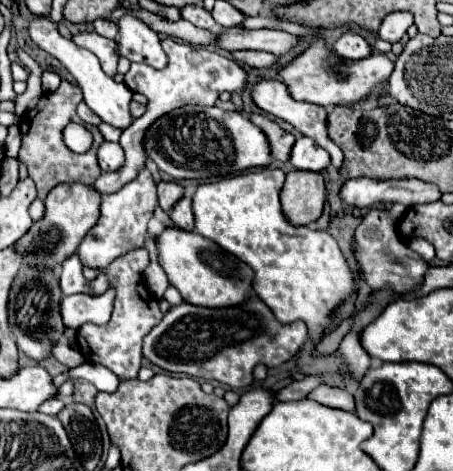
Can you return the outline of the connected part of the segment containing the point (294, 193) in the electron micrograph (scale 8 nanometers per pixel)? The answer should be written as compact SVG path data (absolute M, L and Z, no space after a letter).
M313 171L287 173L281 189L283 215L293 225L309 225L317 221L325 205L325 181Z

